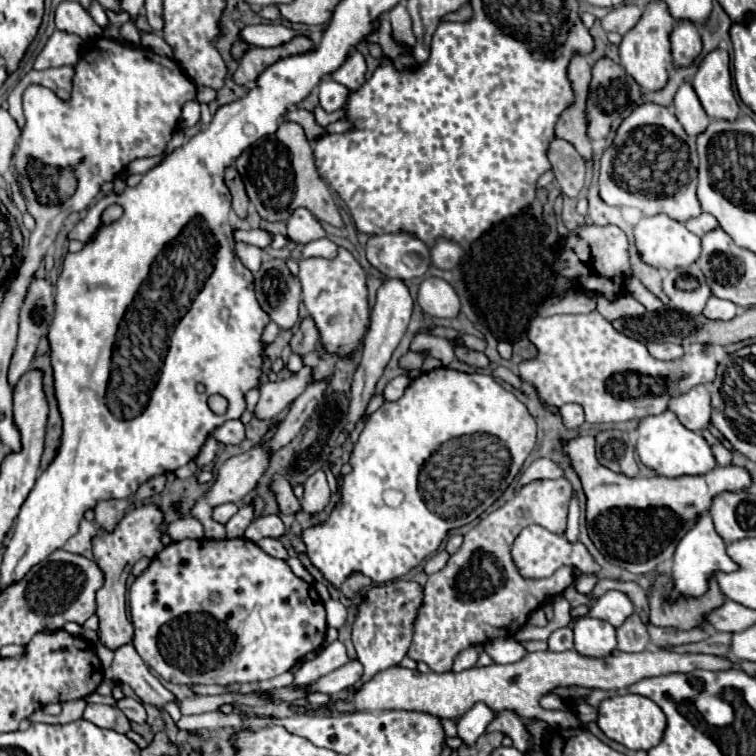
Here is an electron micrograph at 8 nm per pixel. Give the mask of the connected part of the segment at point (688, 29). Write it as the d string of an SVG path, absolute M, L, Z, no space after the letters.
M677 21L671 31L671 53L675 67L691 65L693 59L701 53L701 35L695 23Z

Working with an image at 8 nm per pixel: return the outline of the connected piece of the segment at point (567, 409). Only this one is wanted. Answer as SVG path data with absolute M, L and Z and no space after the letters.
M565 403L559 411L561 411L563 423L565 423L569 429L577 429L577 427L585 421L583 407L579 407L579 403Z

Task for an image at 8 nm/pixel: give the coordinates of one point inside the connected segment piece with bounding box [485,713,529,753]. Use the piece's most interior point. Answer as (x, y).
(511, 725)

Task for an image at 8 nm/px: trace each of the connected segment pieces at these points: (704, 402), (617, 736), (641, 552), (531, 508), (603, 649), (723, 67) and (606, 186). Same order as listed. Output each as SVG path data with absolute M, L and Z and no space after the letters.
M703 385L693 387L685 395L673 397L669 409L691 431L703 431L709 429L711 425L711 401L709 401L709 391Z
M623 693L623 695L613 695L607 697L599 703L599 717L597 725L599 729L613 741L625 745L627 749L651 749L655 747L665 731L665 715L663 711L647 697L643 695L633 695L633 693Z
M579 435L575 439L561 439L559 451L569 457L571 467L581 479L585 497L587 497L587 533L601 555L621 569L629 573L651 573L659 563L673 557L673 551L679 539L693 527L701 513L709 511L711 499L723 491L743 491L751 485L751 477L741 467L717 467L705 475L681 475L681 477L627 477L613 473L611 469L603 467L595 457L595 439L591 435Z
M565 479L533 481L517 491L503 507L483 517L463 537L463 545L449 557L447 565L429 577L407 655L415 661L425 661L435 673L447 673L461 651L493 639L513 637L525 627L537 607L561 595L563 589L573 583L573 567L561 567L547 579L523 579L511 559L511 543L515 543L515 535L531 523L563 535L567 529L569 501L571 485Z
M579 617L573 627L575 649L587 657L605 657L615 647L615 627L595 617Z
M713 49L701 59L691 85L711 119L733 121L739 115L739 105L731 89L729 55L725 49Z
M643 103L621 121L613 145L599 161L599 197L607 205L637 207L643 215L667 213L685 223L701 215L695 195L697 163L695 139L685 133L673 111L657 103Z

